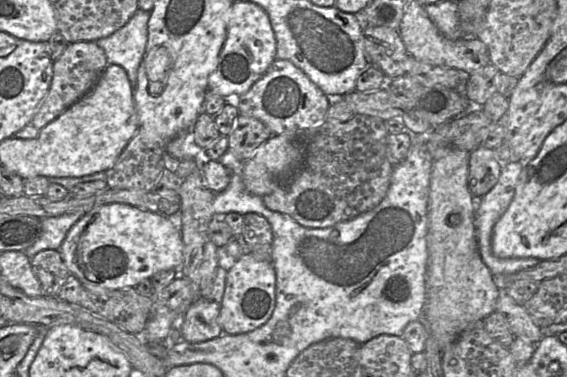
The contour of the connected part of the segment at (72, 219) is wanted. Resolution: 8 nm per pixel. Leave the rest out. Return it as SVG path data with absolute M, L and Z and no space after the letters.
M71 213L55 217L44 217L41 220L41 234L24 253L30 259L42 250L59 250L70 228L85 214Z

